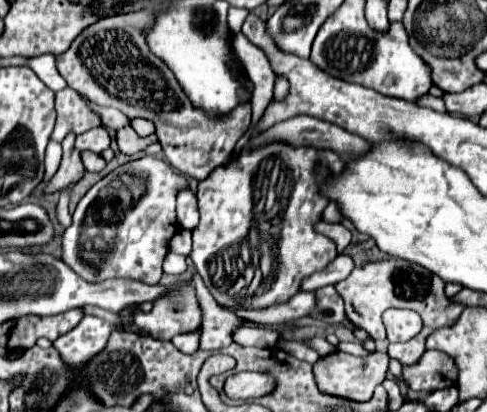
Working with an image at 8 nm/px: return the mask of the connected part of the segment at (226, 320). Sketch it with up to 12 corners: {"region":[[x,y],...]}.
{"region":[[194,276],[202,302],[202,350],[232,344],[242,318],[224,310],[200,276]]}

